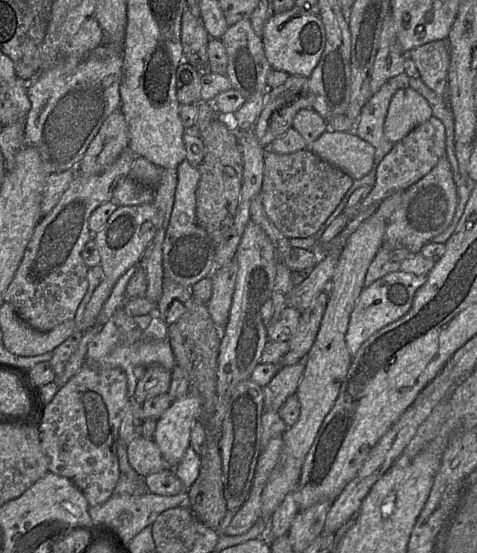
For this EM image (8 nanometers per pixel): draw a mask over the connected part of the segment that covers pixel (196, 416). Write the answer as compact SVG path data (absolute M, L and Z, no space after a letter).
M190 391L172 401L169 408L157 420L153 440L163 458L174 468L190 446L192 424L201 418L200 398Z

